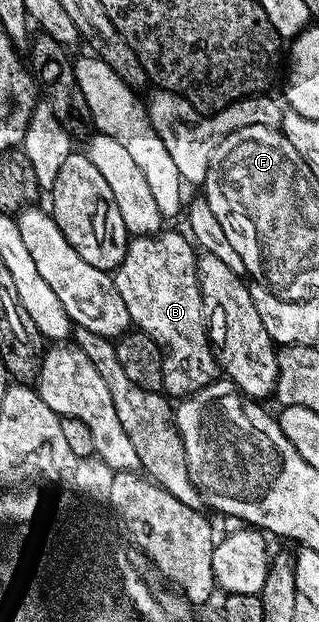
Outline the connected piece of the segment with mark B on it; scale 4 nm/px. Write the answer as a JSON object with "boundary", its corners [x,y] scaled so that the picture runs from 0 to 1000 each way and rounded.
{"boundary":[[[517,367],[489,376],[408,381],[392,410],[351,442],[357,461],[395,490],[414,523],[439,535],[483,543],[502,556],[511,627],[520,635],[545,633],[545,641],[555,643],[611,632],[687,608],[680,571],[655,547],[643,486],[630,479],[630,458],[618,442],[624,408],[608,391],[580,376],[577,379],[555,370]]]}

